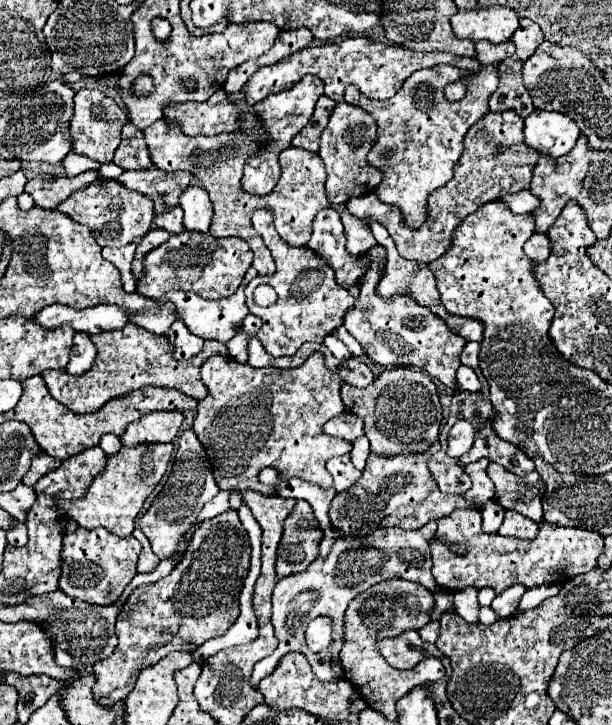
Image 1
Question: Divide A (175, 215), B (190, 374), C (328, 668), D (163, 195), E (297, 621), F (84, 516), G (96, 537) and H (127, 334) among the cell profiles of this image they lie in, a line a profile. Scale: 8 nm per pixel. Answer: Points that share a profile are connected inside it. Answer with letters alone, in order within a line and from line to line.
A
B H
C E
D
F
G

